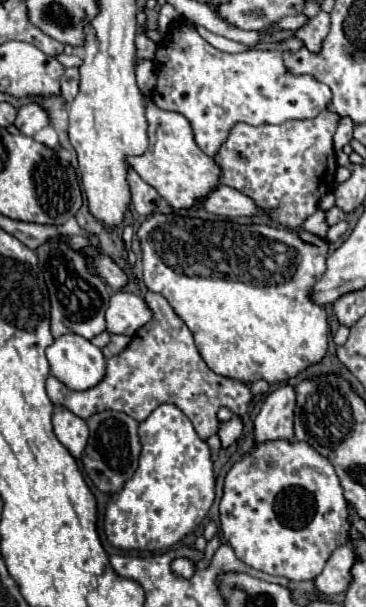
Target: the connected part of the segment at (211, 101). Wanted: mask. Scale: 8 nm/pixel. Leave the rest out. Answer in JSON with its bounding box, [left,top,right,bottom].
[152,18,332,156]

